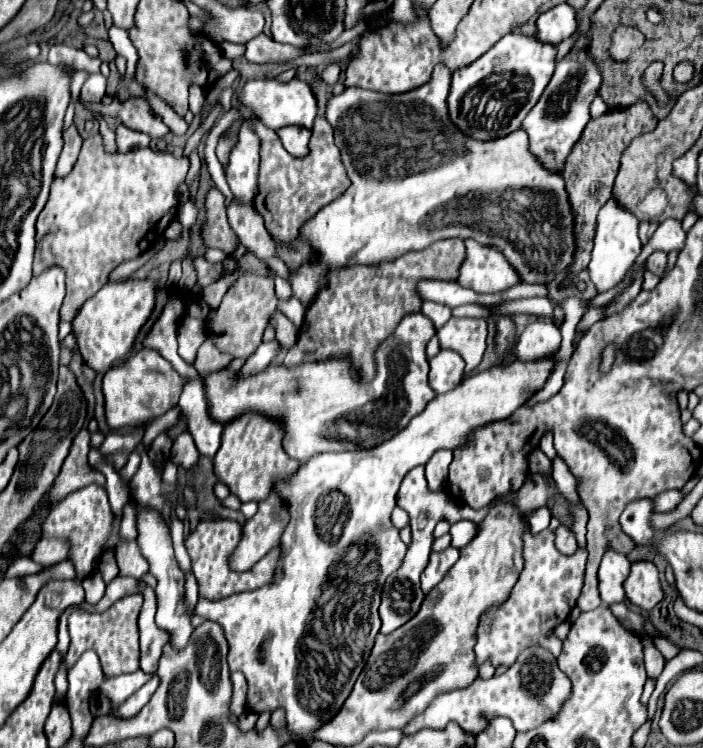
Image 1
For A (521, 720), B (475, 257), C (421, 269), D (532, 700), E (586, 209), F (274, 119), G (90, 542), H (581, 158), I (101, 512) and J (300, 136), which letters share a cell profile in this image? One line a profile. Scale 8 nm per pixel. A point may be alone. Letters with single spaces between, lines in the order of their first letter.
A D
B
C
E H
F
G I
J

